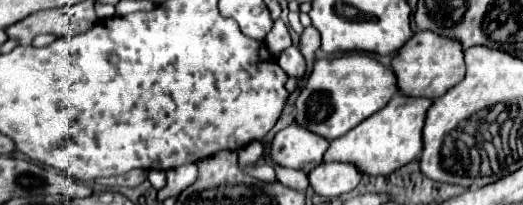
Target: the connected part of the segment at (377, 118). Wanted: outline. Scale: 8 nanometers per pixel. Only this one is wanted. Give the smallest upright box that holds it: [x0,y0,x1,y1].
[326,94,434,176]

